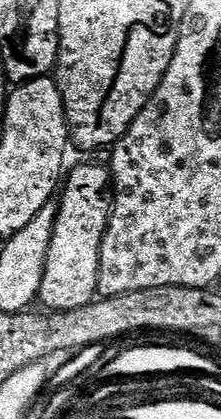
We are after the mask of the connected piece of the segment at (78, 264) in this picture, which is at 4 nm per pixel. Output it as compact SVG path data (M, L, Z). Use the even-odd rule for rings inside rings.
M76 165L67 170L58 197L57 219L53 223L45 274L42 275L39 304L54 313L74 311L97 300L98 263L102 239L106 235L108 214L112 212L110 186L112 174L100 165Z

